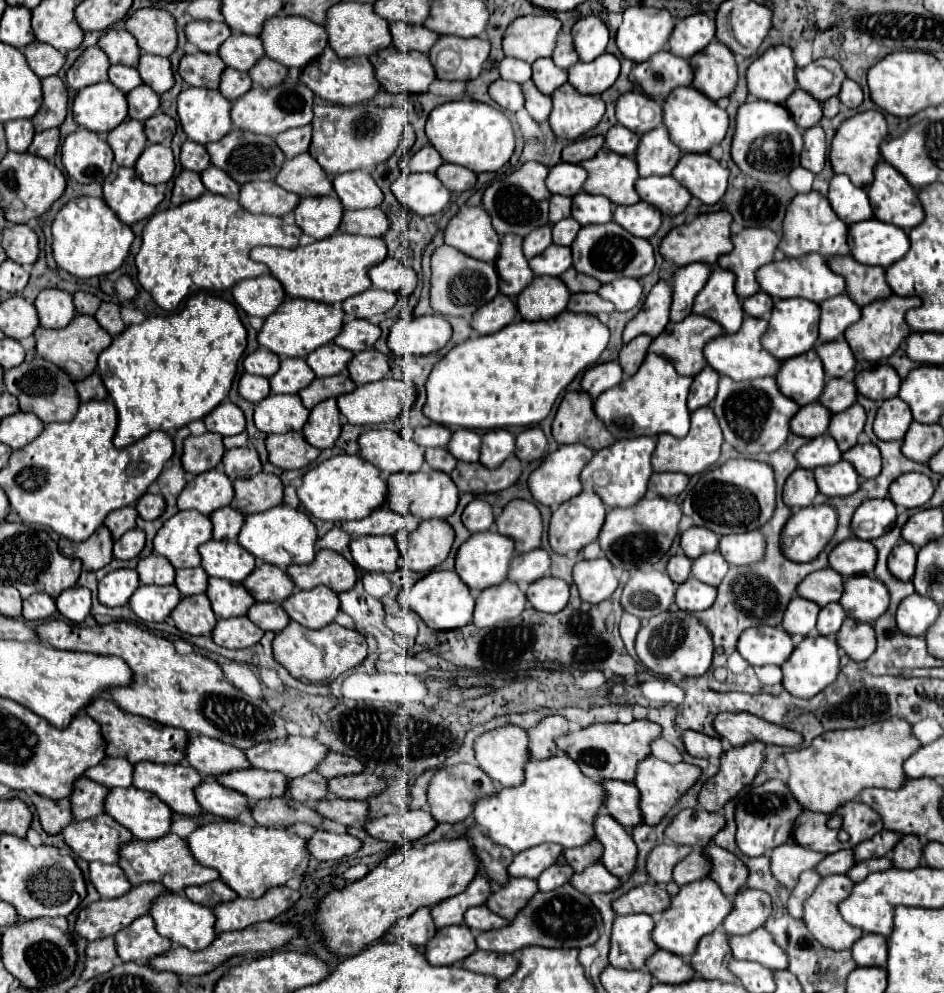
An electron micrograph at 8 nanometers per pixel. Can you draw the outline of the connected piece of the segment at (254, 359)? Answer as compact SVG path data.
M264 348L252 352L244 358L244 370L248 374L258 374L258 376L272 378L272 374L276 374L278 368L280 368L280 358L274 352L264 350Z

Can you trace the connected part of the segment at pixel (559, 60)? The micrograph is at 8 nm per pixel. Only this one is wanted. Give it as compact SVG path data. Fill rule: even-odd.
M558 44L556 50L554 50L554 54L552 54L552 60L554 60L554 64L556 64L558 68L568 70L568 68L574 66L580 58L578 58L578 54L576 54L576 50L574 50L572 44Z

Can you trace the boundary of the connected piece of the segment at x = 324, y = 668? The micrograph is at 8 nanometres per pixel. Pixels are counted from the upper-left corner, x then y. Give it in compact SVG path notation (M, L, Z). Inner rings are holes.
M290 622L282 632L276 634L274 642L276 660L294 676L312 684L328 684L338 678L342 672L362 664L368 652L366 638L356 630L346 630L340 624L332 622L322 630L310 630L298 622Z

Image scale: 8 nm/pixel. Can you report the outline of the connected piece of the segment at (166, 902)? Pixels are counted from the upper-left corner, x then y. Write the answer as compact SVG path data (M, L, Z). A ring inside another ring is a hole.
M166 890L162 896L158 896L152 902L150 916L156 922L158 934L168 938L170 942L174 942L178 946L186 946L190 950L202 950L212 942L212 938L216 938L216 928L214 928L216 918L214 918L212 910L202 906L202 904L190 902L184 894L176 894L176 892Z

